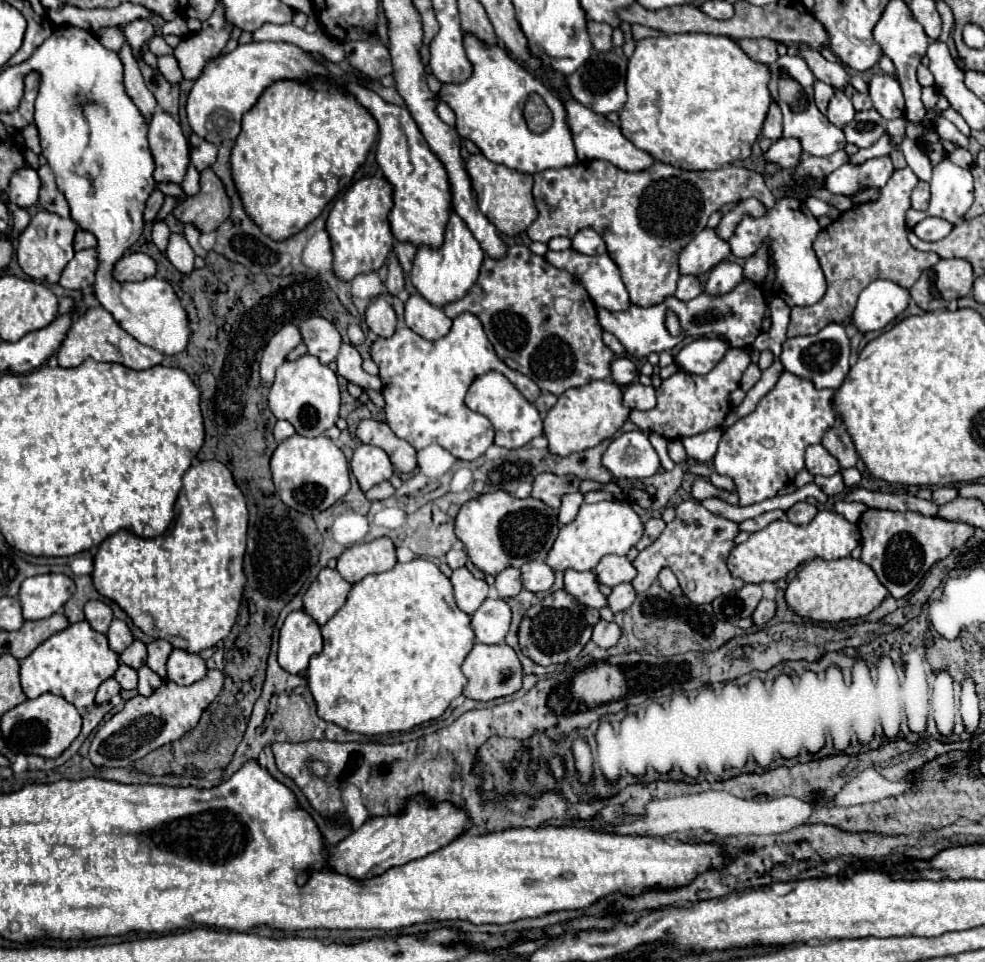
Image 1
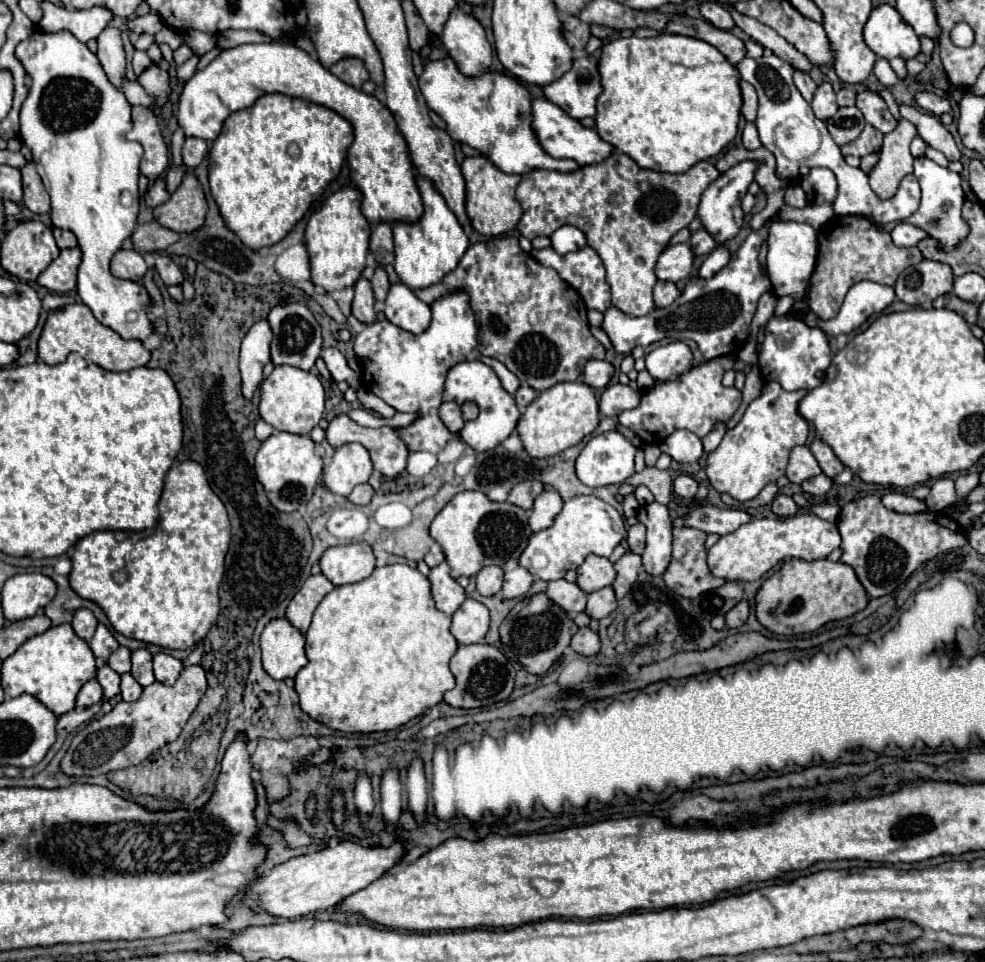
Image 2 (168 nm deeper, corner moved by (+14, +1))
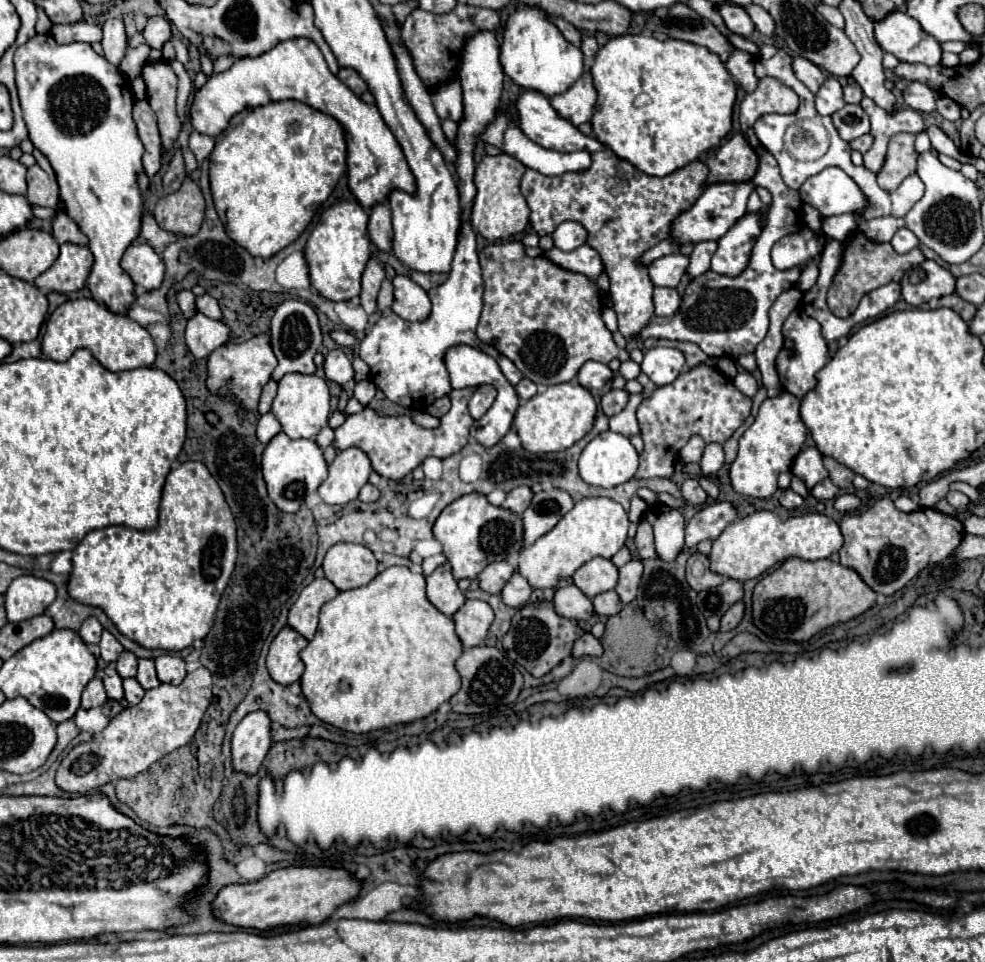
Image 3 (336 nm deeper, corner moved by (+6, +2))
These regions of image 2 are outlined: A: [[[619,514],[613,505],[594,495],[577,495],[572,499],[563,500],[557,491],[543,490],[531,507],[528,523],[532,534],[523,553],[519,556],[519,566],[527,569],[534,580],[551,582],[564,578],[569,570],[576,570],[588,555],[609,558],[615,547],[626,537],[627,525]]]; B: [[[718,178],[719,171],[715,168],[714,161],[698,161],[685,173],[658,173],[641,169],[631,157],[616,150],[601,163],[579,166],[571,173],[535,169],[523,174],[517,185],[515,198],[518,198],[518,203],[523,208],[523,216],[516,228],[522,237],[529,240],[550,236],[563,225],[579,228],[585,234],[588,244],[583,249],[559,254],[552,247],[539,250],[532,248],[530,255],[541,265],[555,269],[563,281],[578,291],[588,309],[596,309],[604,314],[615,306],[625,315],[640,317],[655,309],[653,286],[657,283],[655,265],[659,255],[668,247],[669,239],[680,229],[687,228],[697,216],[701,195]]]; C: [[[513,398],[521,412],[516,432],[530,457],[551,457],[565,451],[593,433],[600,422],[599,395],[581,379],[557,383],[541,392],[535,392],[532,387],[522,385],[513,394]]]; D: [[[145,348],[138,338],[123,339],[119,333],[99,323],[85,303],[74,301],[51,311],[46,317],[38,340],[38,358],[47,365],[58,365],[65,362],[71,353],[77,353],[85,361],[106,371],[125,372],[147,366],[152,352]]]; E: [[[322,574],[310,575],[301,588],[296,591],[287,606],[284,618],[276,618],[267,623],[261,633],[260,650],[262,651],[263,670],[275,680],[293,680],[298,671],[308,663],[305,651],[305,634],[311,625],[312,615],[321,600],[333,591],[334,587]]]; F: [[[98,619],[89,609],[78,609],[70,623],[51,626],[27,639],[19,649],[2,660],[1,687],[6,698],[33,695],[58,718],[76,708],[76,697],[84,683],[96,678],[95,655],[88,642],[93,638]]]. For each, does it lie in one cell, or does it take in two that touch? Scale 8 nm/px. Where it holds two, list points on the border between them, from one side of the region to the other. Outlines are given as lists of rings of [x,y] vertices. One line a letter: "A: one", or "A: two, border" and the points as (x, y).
A: two, border (564, 500), (560, 510), (554, 516), (553, 522), (546, 528), (532, 534)
B: two, border (587, 246), (596, 253), (602, 262), (605, 270), (605, 279), (610, 289), (612, 305)
C: two, border (538, 392), (535, 398), (521, 412)
D: one
E: two, border (284, 618), (294, 626), (304, 635)
F: two, border (70, 623), (72, 630), (87, 642)

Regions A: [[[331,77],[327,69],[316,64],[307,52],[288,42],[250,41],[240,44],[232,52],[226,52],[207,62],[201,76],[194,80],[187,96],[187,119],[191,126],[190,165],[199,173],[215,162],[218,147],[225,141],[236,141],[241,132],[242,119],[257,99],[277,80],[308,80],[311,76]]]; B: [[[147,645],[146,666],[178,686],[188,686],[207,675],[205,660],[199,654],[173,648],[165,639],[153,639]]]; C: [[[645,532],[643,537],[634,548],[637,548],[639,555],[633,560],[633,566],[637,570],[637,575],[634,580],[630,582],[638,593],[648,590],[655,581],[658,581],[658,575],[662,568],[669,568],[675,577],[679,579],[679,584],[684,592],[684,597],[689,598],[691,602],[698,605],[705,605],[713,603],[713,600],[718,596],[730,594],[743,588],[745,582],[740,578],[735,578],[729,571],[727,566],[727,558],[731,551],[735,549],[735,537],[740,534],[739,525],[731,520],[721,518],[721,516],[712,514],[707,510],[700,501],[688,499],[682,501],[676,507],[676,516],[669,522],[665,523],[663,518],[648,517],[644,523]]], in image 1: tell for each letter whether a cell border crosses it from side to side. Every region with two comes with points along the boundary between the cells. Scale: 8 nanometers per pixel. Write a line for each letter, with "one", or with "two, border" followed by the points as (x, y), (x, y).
A: two, border (193, 133), (206, 139), (218, 146)
B: two, border (174, 649), (167, 656), (165, 663), (166, 678)
C: two, border (666, 524), (662, 532), (639, 552)

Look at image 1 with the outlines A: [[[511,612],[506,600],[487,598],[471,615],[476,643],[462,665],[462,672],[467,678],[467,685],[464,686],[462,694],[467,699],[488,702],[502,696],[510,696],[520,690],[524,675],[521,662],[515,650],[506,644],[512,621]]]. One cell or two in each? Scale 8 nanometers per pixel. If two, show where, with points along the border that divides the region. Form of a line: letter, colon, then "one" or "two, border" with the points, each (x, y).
A: two, border (476, 641), (488, 644), (505, 643)

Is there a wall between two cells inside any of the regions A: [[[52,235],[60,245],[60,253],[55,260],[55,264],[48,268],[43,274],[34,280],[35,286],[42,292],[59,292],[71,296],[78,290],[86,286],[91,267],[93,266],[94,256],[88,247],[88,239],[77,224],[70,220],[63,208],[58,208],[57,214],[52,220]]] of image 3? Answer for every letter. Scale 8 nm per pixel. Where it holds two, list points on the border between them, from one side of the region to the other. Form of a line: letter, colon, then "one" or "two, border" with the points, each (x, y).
A: two, border (60, 245), (70, 242), (87, 246)

